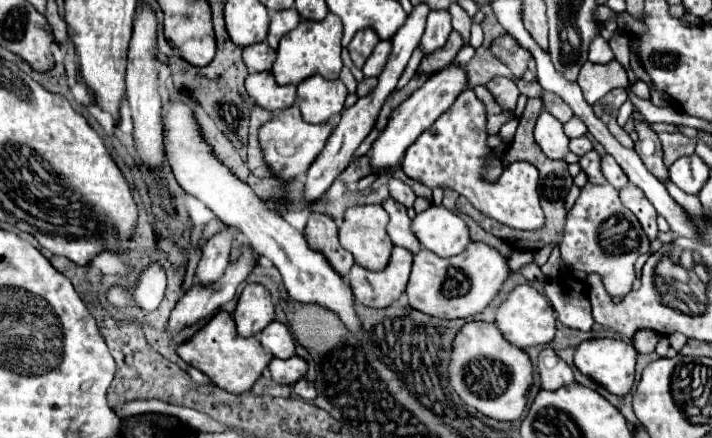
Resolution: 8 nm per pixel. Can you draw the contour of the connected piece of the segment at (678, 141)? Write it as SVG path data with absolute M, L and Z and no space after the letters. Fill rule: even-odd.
M662 132L658 134L660 142L662 142L662 150L664 150L664 164L666 168L670 168L670 164L674 160L678 160L680 156L686 156L686 154L694 154L694 148L696 148L696 142L682 136L682 134L670 134L670 132Z

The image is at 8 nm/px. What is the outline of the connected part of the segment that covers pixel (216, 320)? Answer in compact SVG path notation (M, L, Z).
M220 310L218 314L212 316L212 320L200 328L190 340L180 344L176 348L178 356L204 372L218 388L228 390L232 394L242 394L252 388L252 384L258 380L262 370L268 366L272 356L262 348L258 338L242 338L236 332L234 320L228 312Z

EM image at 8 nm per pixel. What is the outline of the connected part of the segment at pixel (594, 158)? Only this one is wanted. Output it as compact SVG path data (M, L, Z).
M590 150L588 154L584 154L584 156L578 160L578 164L580 164L582 172L586 172L588 182L592 182L592 184L604 184L604 182L606 182L606 178L602 176L602 172L600 172L600 168L598 168L600 156L598 156L594 150Z

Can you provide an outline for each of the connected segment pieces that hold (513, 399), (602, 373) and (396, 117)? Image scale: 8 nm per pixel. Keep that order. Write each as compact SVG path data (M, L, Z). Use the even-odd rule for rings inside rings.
M468 322L458 330L458 336L452 342L452 354L450 354L450 386L452 390L472 408L482 412L488 418L500 420L500 422L512 422L518 420L526 406L526 394L532 386L532 362L526 352L516 348L514 344L506 342L498 328L488 322Z
M594 338L582 342L574 352L574 366L584 374L590 376L594 382L604 386L610 394L624 396L630 392L634 384L634 366L636 366L636 348L632 342L614 340L614 338Z
M446 66L442 68L440 72L436 72L434 76L430 76L422 88L418 88L406 102L402 102L390 116L388 120L388 126L386 130L378 136L378 140L374 142L372 150L370 150L370 158L372 158L372 164L374 164L374 170L380 172L380 170L386 170L388 166L394 166L402 160L406 148L410 144L414 144L414 140L434 124L434 120L444 114L452 102L456 100L456 96L466 88L466 78L462 76L462 68L460 66Z

